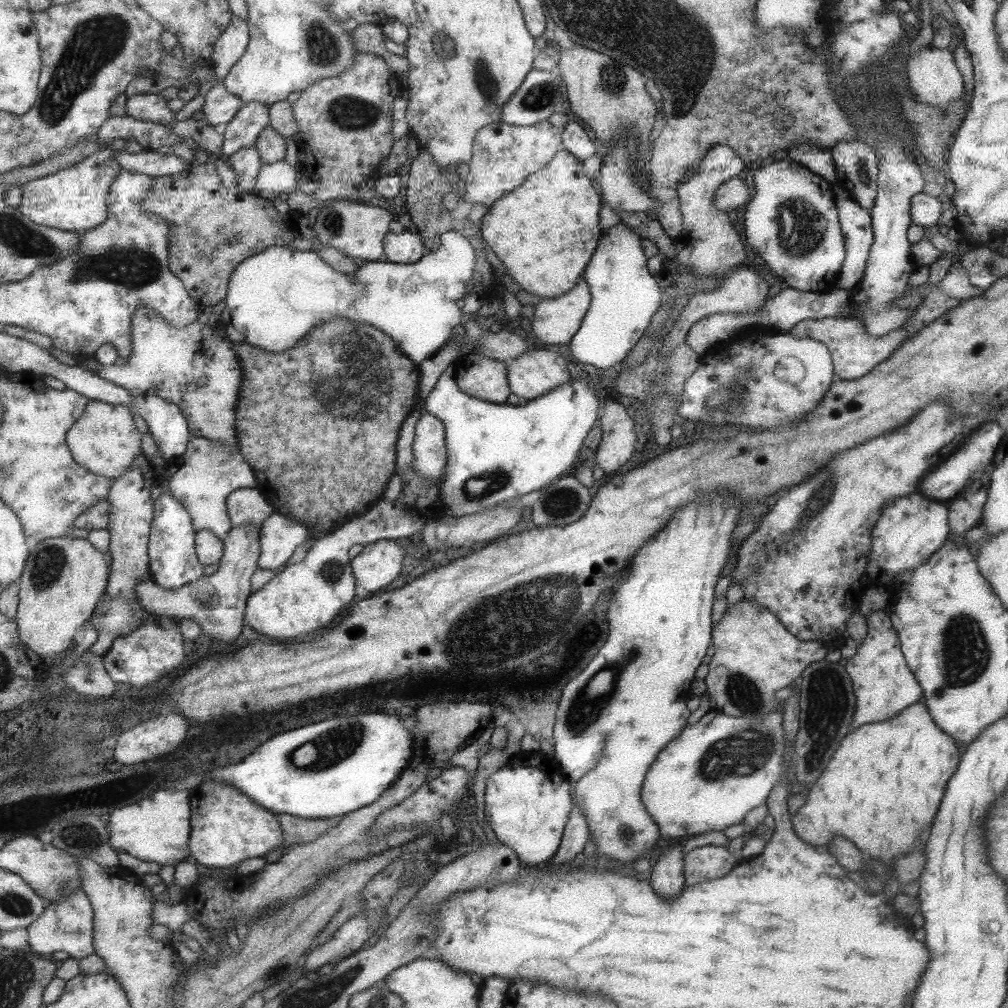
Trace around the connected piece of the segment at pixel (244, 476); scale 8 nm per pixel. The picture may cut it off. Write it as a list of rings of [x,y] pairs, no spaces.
[[[202,436],[188,440],[186,451],[164,462],[169,472],[166,490],[189,512],[194,530],[210,530],[219,539],[227,539],[233,528],[230,515],[226,511],[226,498],[234,490],[256,488],[258,481],[253,468],[236,448],[222,448]]]

